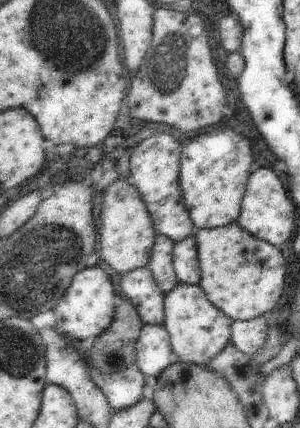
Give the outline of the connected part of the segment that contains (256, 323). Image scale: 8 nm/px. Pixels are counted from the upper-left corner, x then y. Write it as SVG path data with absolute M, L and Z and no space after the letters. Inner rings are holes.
M263 316L249 321L235 321L231 326L231 343L237 351L253 357L265 345L269 329Z

